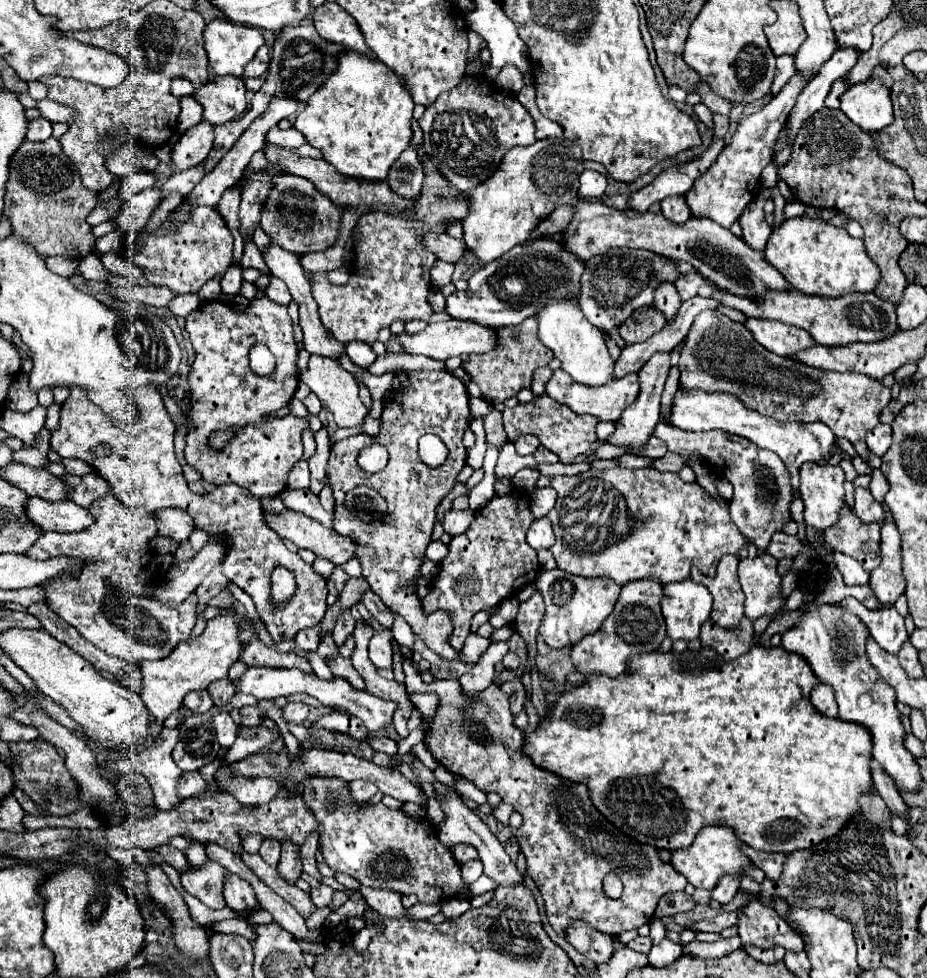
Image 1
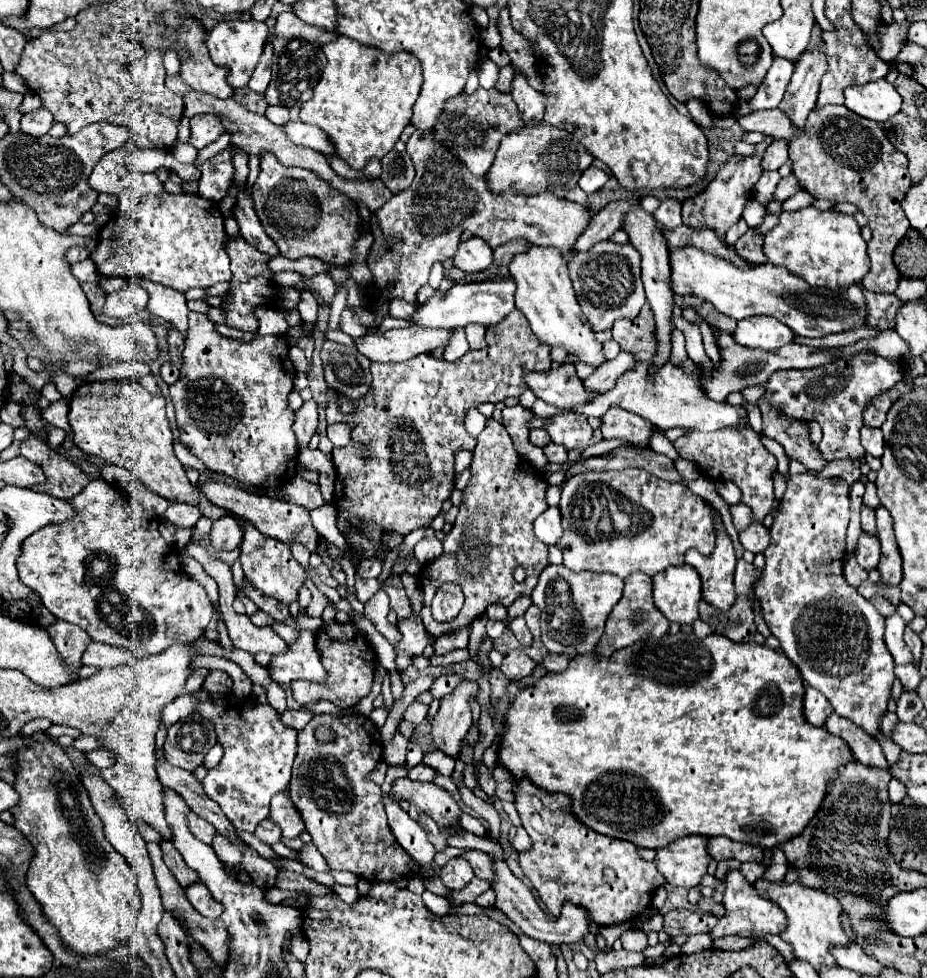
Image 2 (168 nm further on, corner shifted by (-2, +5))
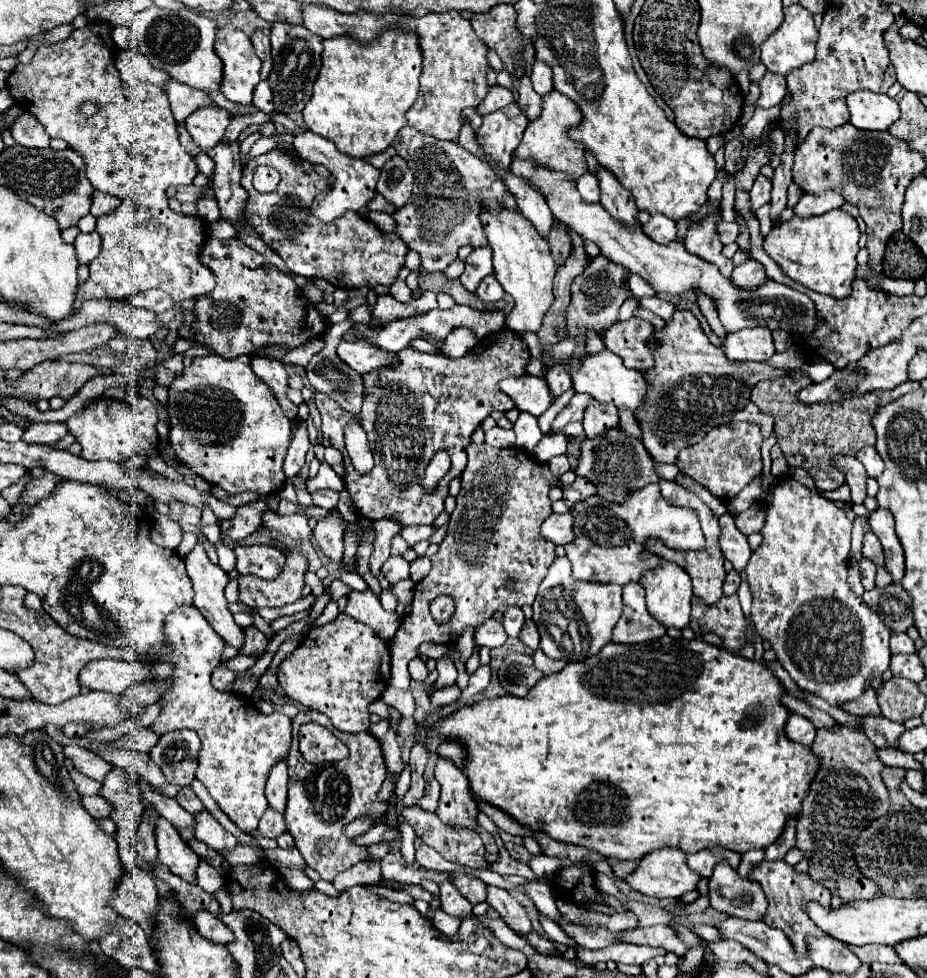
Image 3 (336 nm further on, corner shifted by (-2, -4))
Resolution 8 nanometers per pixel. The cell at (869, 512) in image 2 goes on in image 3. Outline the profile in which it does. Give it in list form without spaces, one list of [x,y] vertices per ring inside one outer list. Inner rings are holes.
[[[868,530],[866,536],[864,536],[864,550],[862,550],[862,554],[864,554],[870,562],[874,562],[876,566],[884,566],[882,546],[880,546],[878,538],[872,534],[872,530]]]

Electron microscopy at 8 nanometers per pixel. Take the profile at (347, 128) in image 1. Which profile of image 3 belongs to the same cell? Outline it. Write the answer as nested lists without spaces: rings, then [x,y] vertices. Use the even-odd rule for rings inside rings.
[[[394,26],[386,28],[376,40],[362,44],[352,36],[334,36],[324,40],[322,68],[314,82],[312,98],[304,108],[304,122],[308,130],[320,134],[336,144],[336,148],[354,158],[368,158],[390,146],[400,128],[406,126],[406,110],[414,104],[418,92],[418,78],[422,68],[420,42],[416,32]]]

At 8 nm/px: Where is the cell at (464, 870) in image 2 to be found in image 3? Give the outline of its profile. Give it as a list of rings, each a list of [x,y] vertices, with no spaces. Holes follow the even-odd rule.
[[[444,882],[440,886],[440,900],[442,900],[442,910],[450,916],[458,916],[458,918],[468,918],[472,916],[472,904],[468,904],[468,900],[464,900],[464,896],[460,896],[456,892],[456,886],[452,886],[450,882]]]

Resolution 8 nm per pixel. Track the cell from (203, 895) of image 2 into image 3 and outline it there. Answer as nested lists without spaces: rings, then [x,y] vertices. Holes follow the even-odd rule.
[[[196,912],[196,914],[192,914],[192,918],[194,918],[194,924],[196,924],[198,932],[204,938],[208,938],[208,940],[212,940],[216,944],[234,942],[232,930],[218,916],[214,918],[210,912]]]

